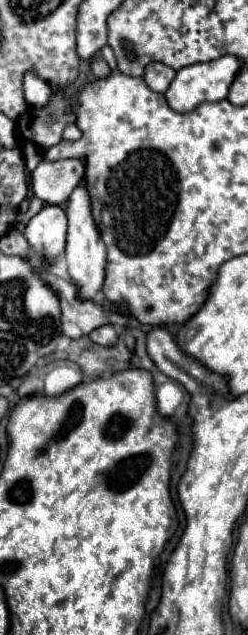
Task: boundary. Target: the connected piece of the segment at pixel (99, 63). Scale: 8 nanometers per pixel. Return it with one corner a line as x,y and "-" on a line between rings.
94,56
94,58
90,60
90,68
92,68
92,74
94,74
96,78
106,78
108,72
110,72
108,64
106,64
100,56

